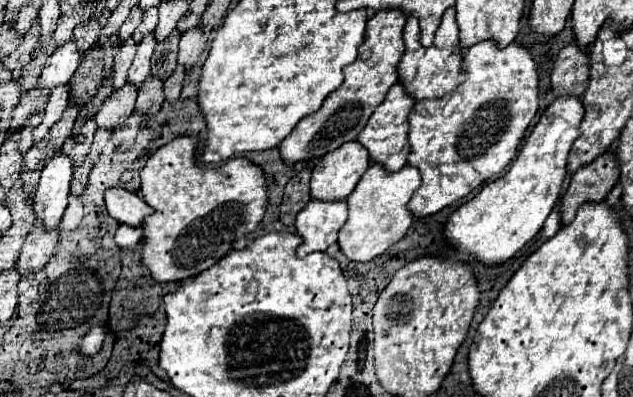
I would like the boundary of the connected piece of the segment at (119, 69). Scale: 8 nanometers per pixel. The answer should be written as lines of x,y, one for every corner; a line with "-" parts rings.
126,39
122,45
120,45
120,49
118,49
118,53
116,53
116,59
114,59
114,77
112,77
112,85
114,85
114,89
120,89
120,87
124,87
126,85
126,73
128,73
128,69
130,69
130,65
132,65
132,59
134,59
134,53
136,53
136,45
134,45
134,41
132,39

